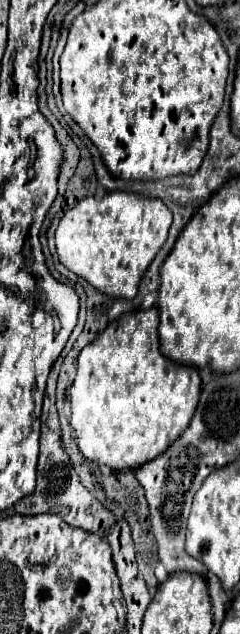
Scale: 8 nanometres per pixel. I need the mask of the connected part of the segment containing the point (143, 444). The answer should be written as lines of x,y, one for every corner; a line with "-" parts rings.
158,308
136,310
110,322
108,328
88,344
78,356
78,372
70,386
72,418
70,424
76,430
76,444
84,458
112,470
138,468
158,454
162,454
190,424
198,398
200,398
200,374
194,366
184,366
160,354
158,342

